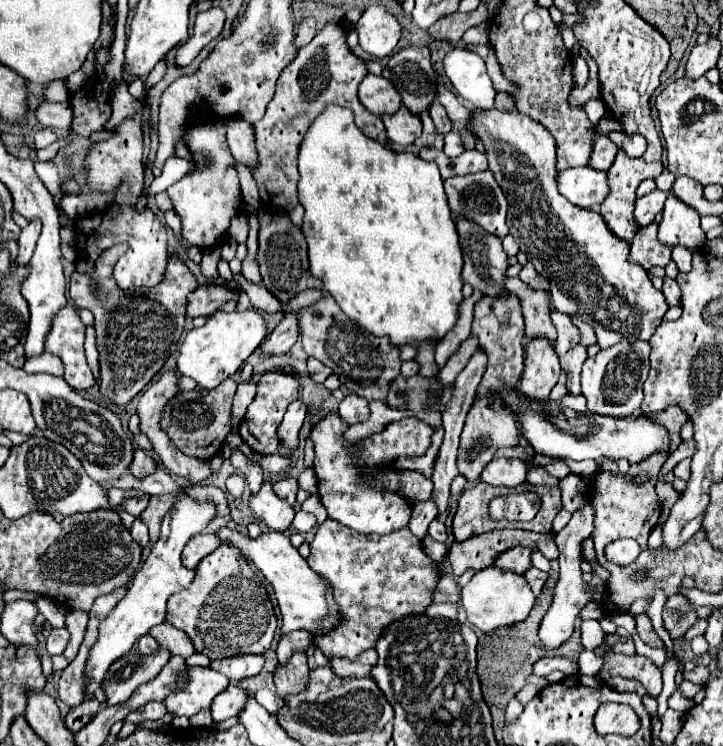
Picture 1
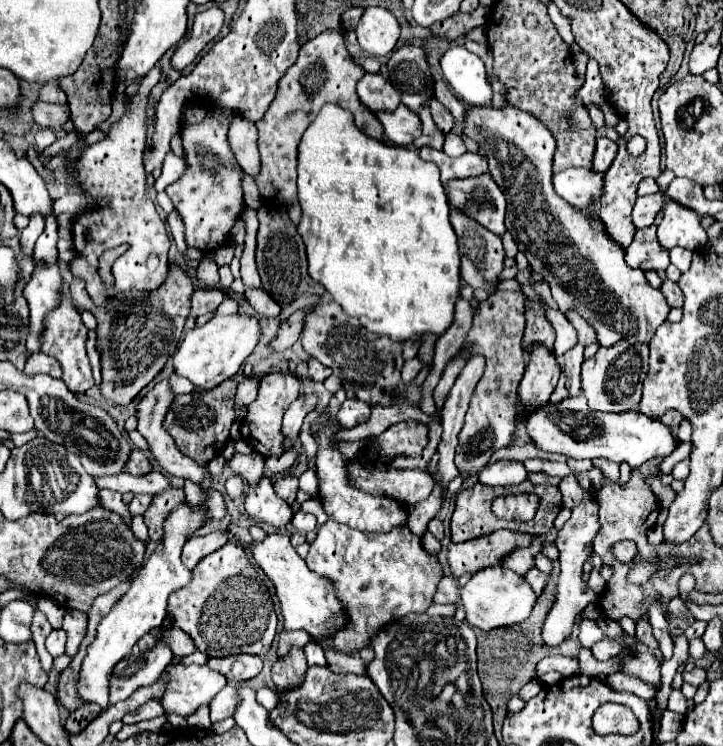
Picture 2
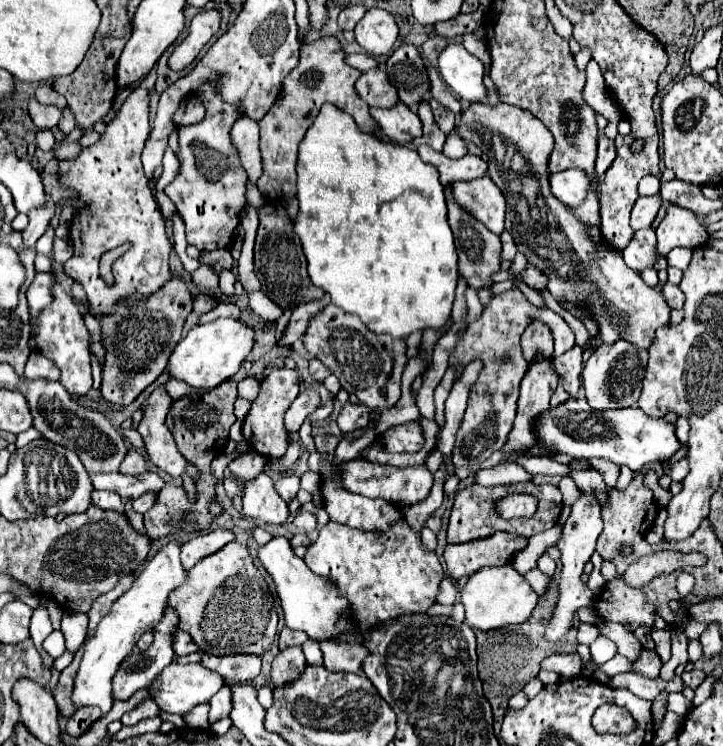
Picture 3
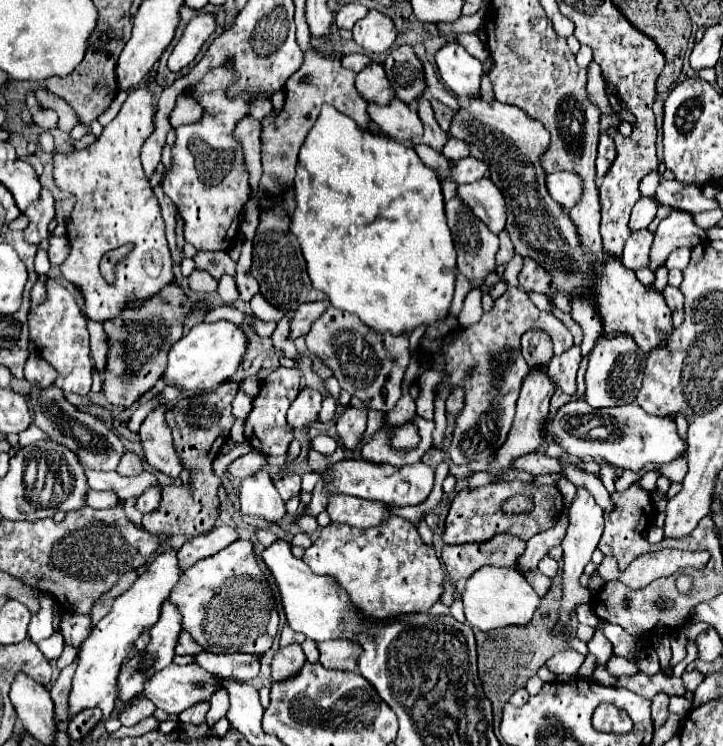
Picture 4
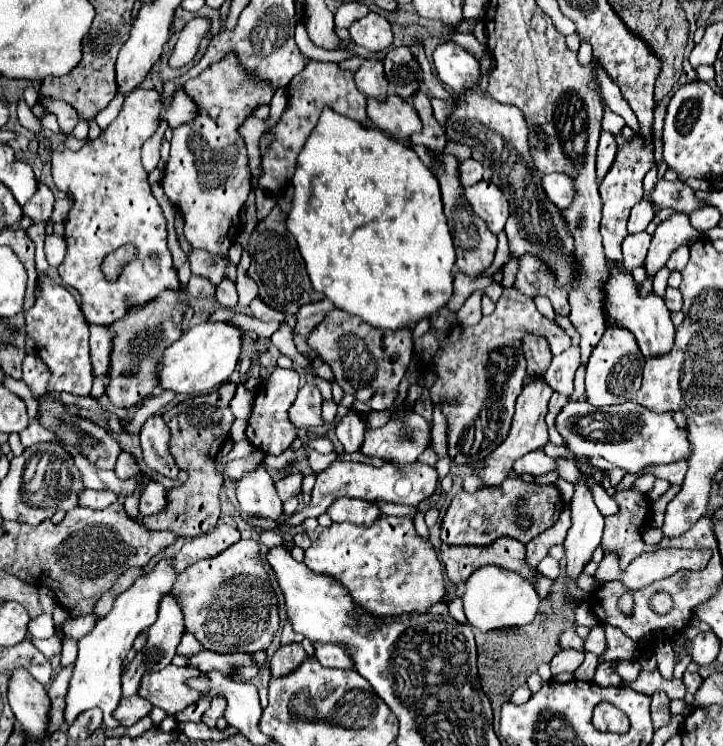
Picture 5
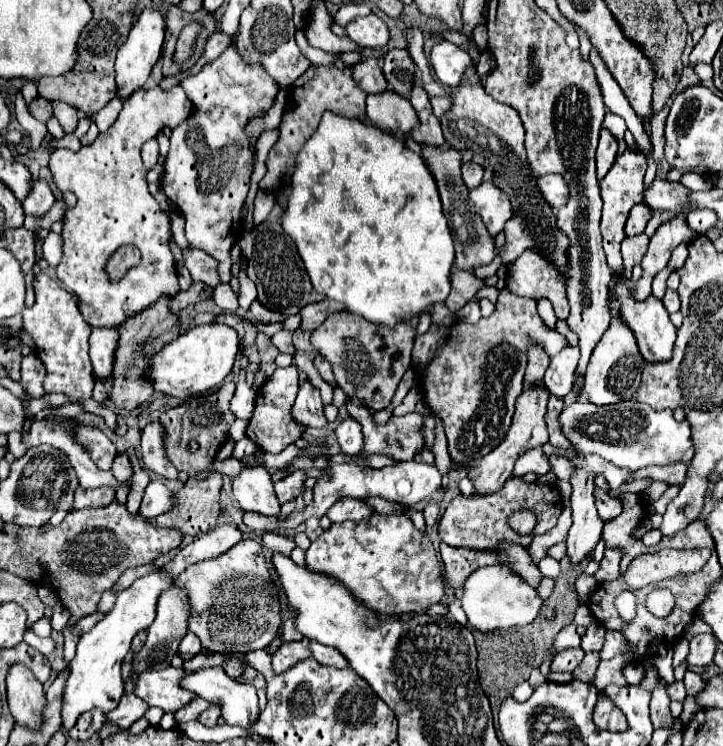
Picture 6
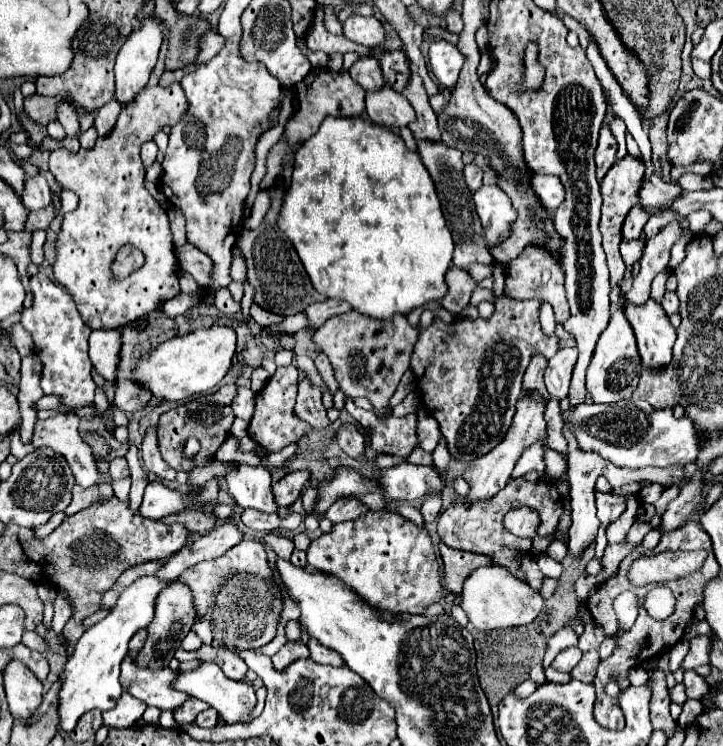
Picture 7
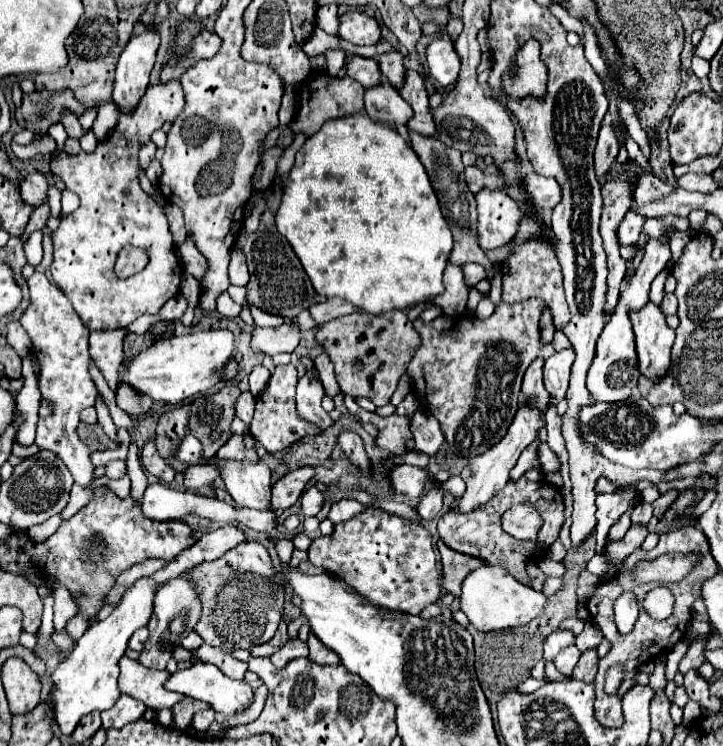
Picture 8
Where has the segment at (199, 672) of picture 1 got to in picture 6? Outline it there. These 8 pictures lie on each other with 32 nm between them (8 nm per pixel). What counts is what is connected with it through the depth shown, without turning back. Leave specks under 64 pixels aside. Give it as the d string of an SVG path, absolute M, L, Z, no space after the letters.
M174 666L148 670L140 674L134 694L140 696L149 706L174 714L196 698L195 694L187 691L186 688L181 688L180 682L184 676L188 676L188 670L174 668Z

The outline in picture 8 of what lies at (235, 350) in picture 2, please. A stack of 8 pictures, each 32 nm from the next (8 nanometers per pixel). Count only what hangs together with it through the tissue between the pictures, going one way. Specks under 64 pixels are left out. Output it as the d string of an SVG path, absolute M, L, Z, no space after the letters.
M226 328L198 330L184 336L172 336L140 352L122 372L122 380L152 400L178 404L188 396L212 390L222 380L222 370L232 358L234 334Z

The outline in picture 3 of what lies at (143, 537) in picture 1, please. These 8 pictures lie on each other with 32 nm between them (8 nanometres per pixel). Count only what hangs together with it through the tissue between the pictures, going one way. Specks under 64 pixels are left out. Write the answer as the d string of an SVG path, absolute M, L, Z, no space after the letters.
M130 502L126 504L126 516L130 518L130 524L132 524L132 528L136 528L136 532L140 532L140 534L144 534L144 532L146 532L144 522L142 522L142 514L134 512L134 510L132 510L132 506L130 506Z

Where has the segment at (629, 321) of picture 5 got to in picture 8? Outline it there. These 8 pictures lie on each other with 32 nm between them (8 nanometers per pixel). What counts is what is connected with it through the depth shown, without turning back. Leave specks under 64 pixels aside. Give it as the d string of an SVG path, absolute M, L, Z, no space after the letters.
M648 302L640 310L632 310L630 320L638 344L640 372L650 380L658 380L668 372L670 350L676 332L668 326L664 312L660 312L660 306L652 302Z

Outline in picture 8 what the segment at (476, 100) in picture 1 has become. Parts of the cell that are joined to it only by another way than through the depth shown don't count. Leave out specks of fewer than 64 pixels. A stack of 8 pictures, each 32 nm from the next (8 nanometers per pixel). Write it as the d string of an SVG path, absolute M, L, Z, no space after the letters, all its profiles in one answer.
M432 40L426 50L426 64L430 76L442 86L450 86L456 82L460 72L460 56L450 40Z

